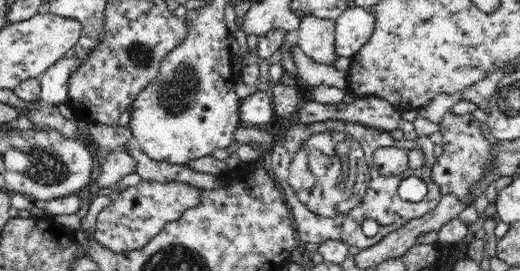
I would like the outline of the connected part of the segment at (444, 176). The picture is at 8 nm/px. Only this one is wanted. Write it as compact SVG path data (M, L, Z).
M448 111L439 126L443 136L443 152L431 168L432 182L439 188L442 197L452 194L464 206L474 206L474 202L483 192L472 195L472 188L475 186L475 190L478 190L480 182L488 176L494 160L492 148L495 144L482 133L481 123L472 113L458 115Z

